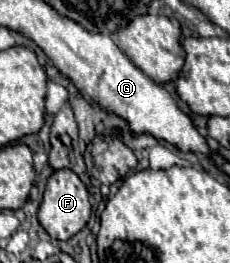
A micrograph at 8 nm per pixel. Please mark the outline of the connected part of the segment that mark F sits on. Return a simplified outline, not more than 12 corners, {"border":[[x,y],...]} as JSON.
{"border":[[54,170],[38,208],[40,226],[68,240],[92,214],[72,170]]}

